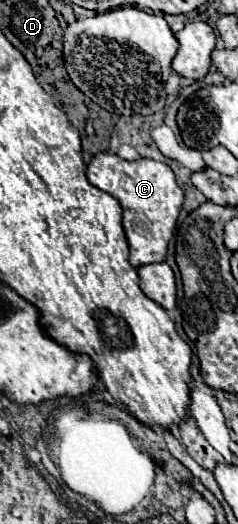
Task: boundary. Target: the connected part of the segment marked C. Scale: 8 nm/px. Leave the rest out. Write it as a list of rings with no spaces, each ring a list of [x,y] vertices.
[[[98,152],[88,164],[86,176],[90,184],[114,196],[122,206],[124,232],[130,246],[130,264],[140,268],[144,264],[164,262],[184,202],[184,192],[178,188],[172,168],[150,158],[128,162],[116,154]]]

